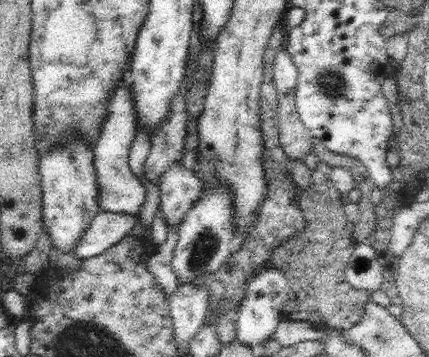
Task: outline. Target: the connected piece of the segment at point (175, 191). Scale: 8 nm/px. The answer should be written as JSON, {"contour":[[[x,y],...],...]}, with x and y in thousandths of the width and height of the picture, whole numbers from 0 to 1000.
{"contour":[[[410,451],[401,468],[373,496],[368,515],[375,543],[373,583],[380,591],[382,619],[392,639],[401,630],[420,639],[424,613],[443,591],[443,580],[457,569],[457,557],[473,532],[471,507],[457,490],[457,479],[443,476],[420,451]]]}

